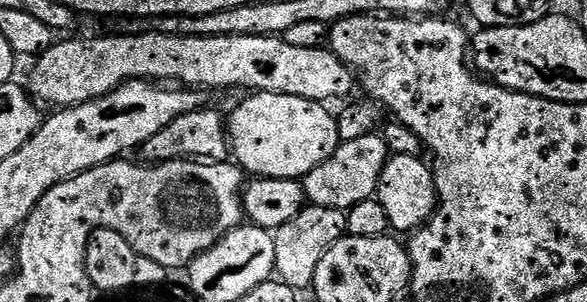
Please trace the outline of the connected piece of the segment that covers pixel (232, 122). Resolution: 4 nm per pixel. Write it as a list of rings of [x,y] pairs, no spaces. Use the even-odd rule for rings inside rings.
[[[253,93],[227,119],[226,129],[230,150],[241,170],[249,175],[257,174],[264,180],[300,180],[319,170],[322,163],[340,147],[340,123],[335,113],[328,111],[323,102],[306,100],[302,96]]]

